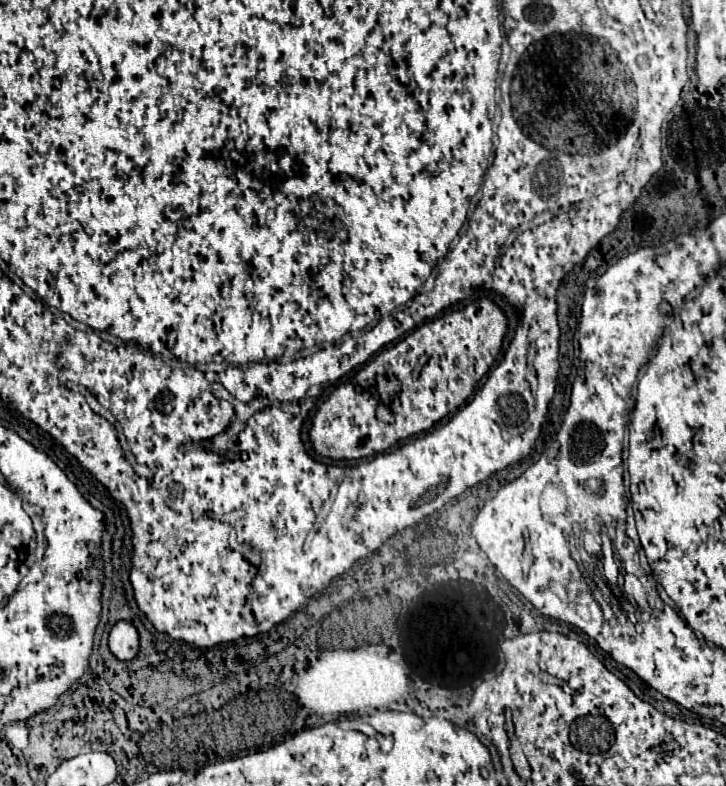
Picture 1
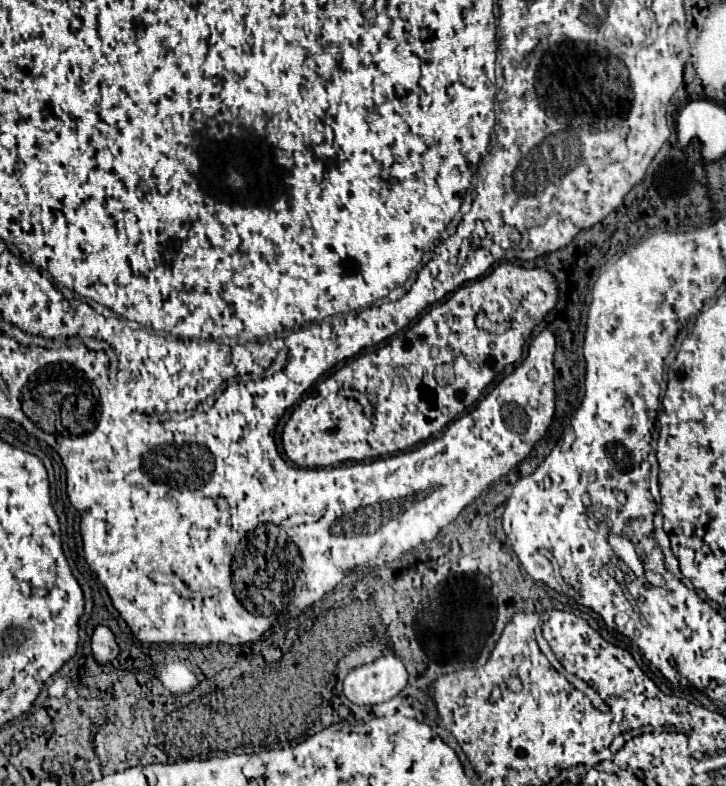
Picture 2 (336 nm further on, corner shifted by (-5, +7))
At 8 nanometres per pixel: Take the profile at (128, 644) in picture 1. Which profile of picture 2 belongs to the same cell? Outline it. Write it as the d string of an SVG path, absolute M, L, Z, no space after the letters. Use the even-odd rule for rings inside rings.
M97 626L91 638L91 650L99 664L107 664L119 656L119 644L107 626Z

